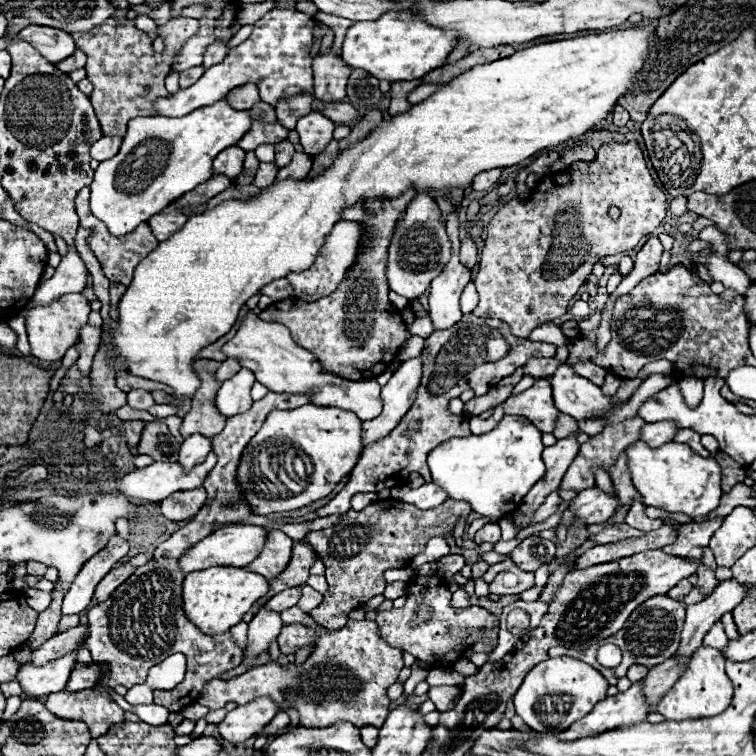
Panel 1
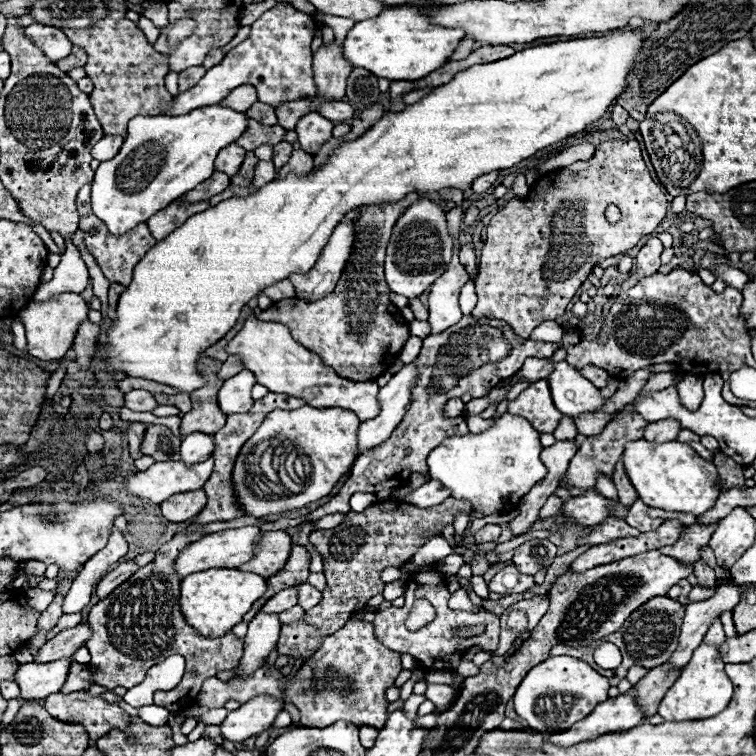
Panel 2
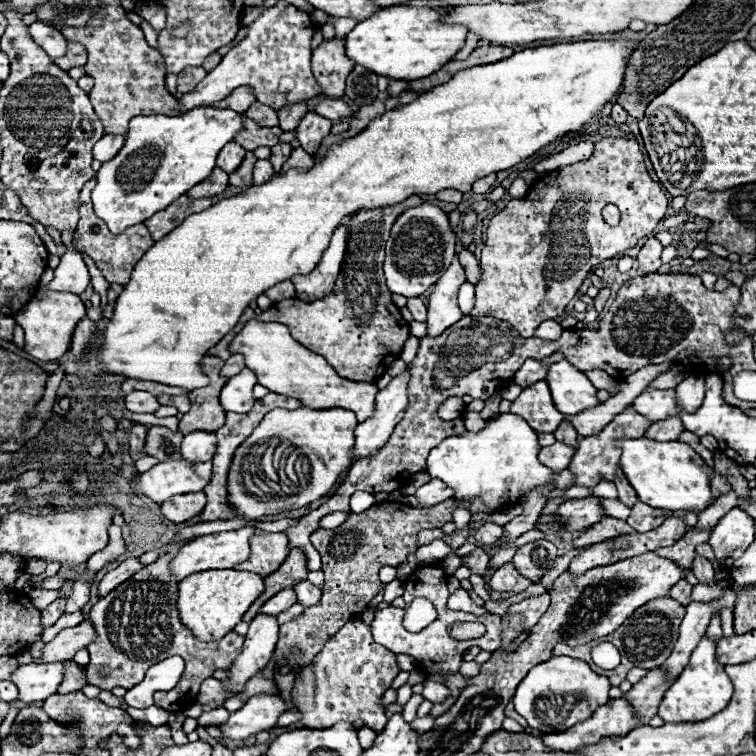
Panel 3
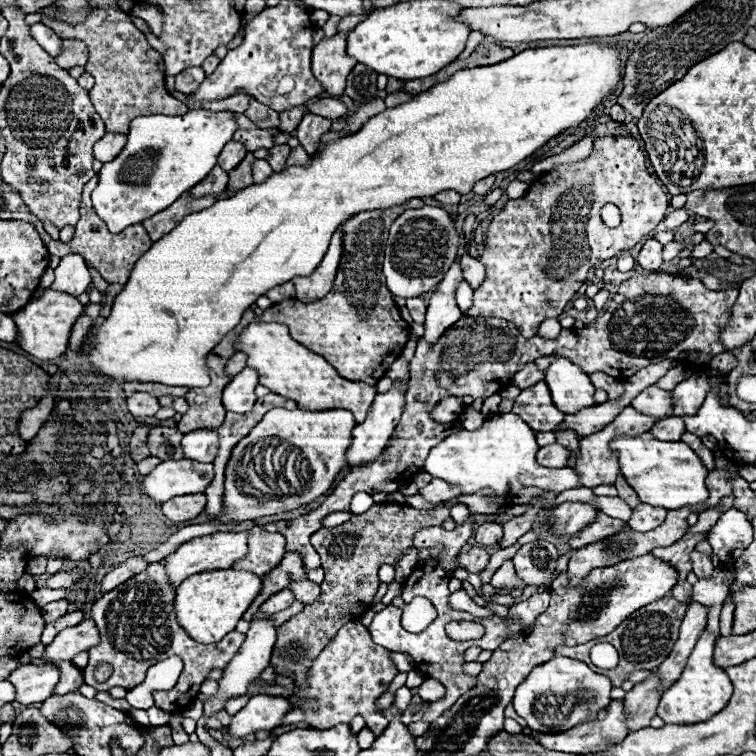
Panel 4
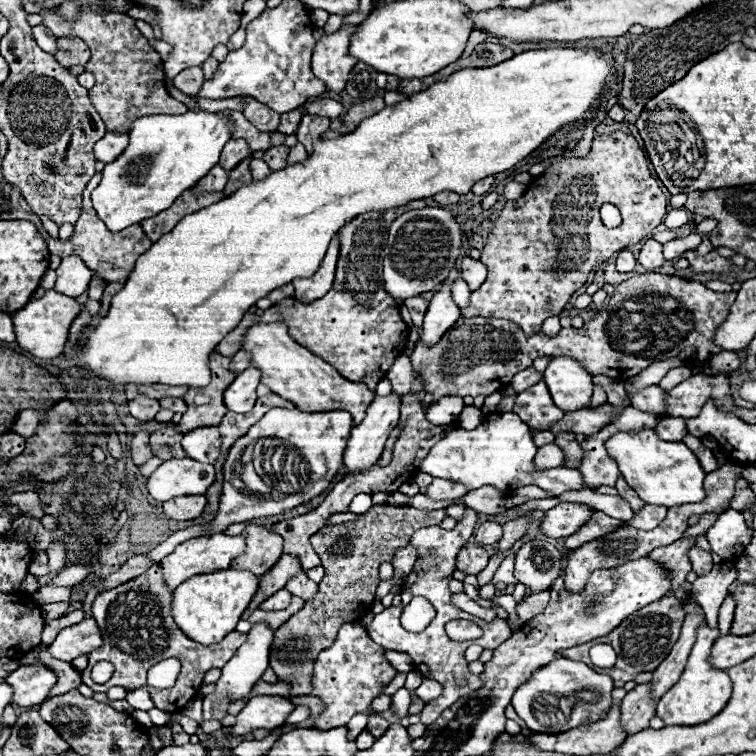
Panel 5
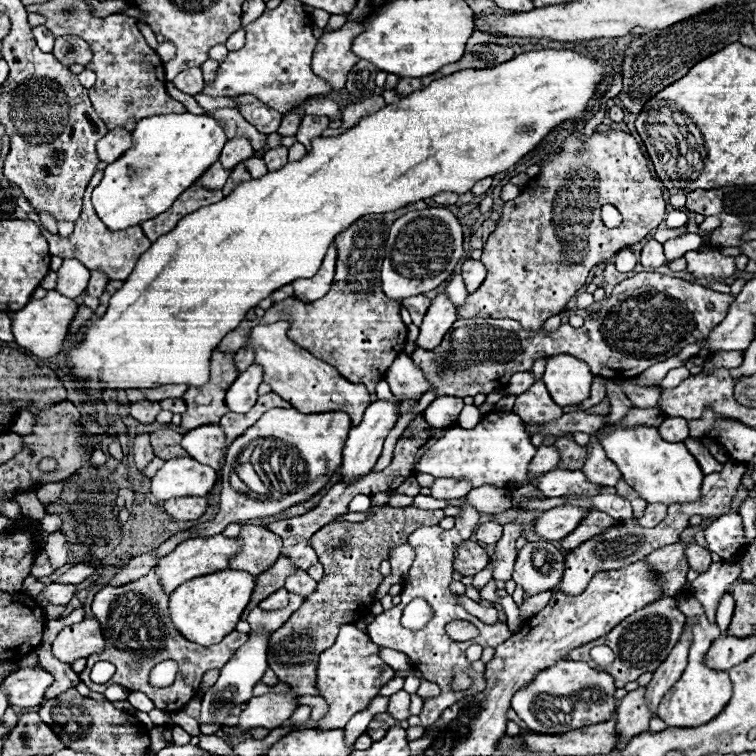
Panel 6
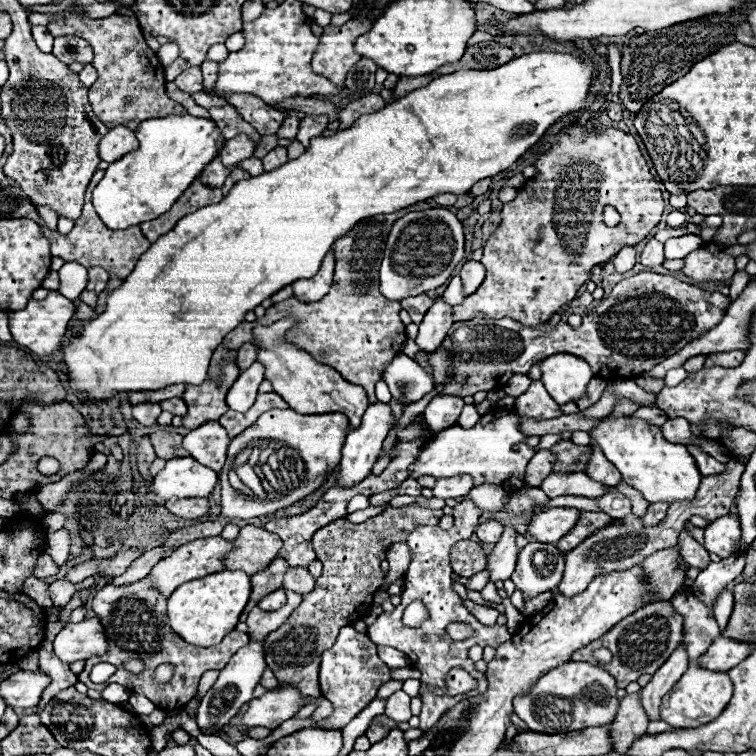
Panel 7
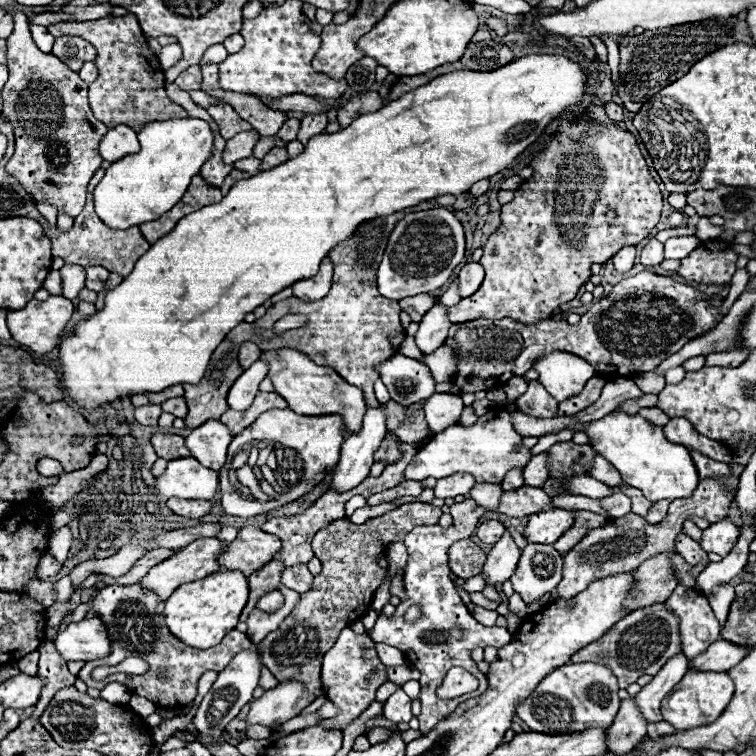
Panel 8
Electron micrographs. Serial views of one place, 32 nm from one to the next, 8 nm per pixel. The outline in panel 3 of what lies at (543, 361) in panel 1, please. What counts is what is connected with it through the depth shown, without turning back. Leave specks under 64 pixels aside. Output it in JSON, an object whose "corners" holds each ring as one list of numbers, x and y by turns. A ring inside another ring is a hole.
{"corners":[[528,358,522,366,522,370,518,370,518,374,514,374,514,384,520,384,520,386,530,386,538,380,544,380,548,376,548,368,550,366,542,366,540,360,534,360,534,358]]}

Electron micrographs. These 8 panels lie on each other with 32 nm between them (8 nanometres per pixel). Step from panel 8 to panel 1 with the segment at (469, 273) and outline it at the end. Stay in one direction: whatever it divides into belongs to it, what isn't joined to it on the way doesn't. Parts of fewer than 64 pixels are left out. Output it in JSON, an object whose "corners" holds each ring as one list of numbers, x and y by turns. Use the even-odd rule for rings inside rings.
{"corners":[[464,238,464,240,460,242,460,260,464,262,464,266,468,266,468,268,472,270,474,264,476,264,476,256,478,256,478,252,476,252,476,242,474,242,472,238]]}

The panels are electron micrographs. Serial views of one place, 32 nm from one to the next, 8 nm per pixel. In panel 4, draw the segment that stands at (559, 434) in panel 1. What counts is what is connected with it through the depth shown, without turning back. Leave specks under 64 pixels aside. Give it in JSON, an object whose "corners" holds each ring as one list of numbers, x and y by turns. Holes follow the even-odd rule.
{"corners":[[556,430,556,442,568,446,568,450,572,452,568,466,574,466,574,460,578,456,578,434,574,430]]}

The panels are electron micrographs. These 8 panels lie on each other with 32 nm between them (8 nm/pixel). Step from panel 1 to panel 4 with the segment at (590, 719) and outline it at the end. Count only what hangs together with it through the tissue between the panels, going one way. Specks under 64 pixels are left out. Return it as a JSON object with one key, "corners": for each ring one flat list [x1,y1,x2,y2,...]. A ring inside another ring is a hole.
{"corners":[[612,700,598,716,590,722,578,724,572,730,560,734,538,734,536,740,546,750,568,752,568,754,588,754,602,750,606,744,620,742,628,734,628,714,624,710,624,700]]}

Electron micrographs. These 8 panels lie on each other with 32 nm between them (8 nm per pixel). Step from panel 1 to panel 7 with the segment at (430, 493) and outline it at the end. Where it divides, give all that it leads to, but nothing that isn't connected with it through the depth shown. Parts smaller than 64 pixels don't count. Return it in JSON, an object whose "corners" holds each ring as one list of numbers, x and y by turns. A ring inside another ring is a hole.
{"corners":[[456,476,456,478,440,478,436,480,432,492,434,492,434,498,442,498,442,500,448,500,448,498,458,498,458,496,466,496,470,490,472,490,472,480,468,476]]}

